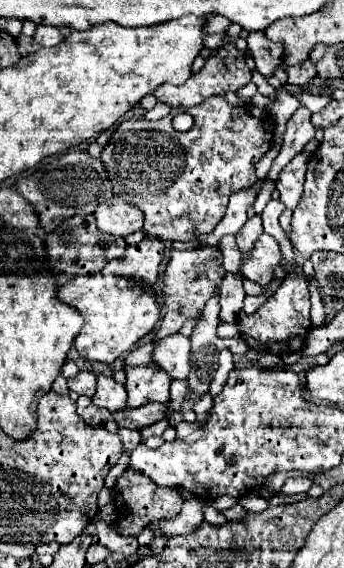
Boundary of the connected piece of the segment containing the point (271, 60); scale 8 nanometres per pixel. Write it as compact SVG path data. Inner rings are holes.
M262 31L248 33L246 41L248 41L248 51L254 57L256 69L262 75L272 75L272 71L280 65L282 47L278 47L278 43L270 43L270 39L262 35Z

